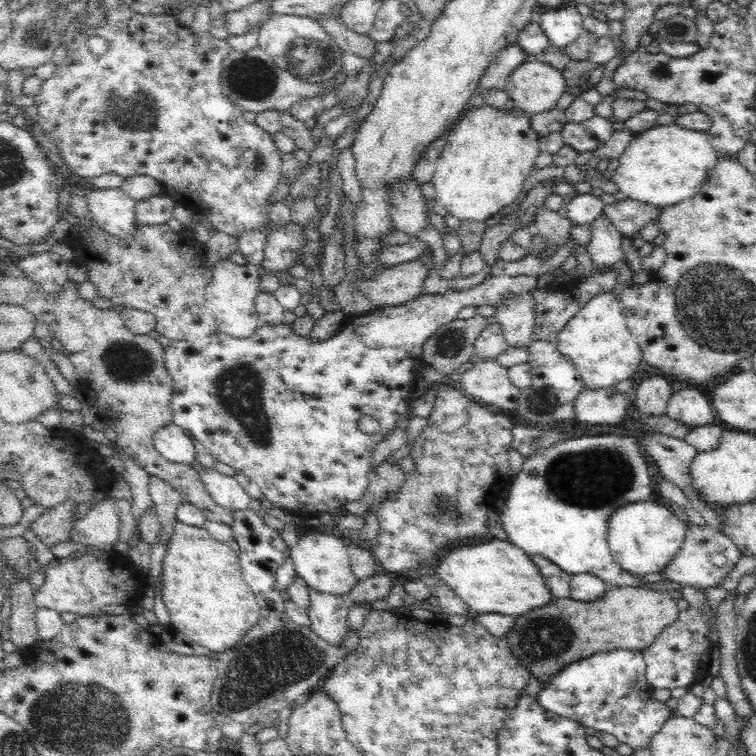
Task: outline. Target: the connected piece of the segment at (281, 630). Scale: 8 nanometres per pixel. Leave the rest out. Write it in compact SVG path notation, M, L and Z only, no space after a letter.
M246 509L233 511L235 547L241 564L241 573L260 607L261 617L256 626L236 644L233 650L223 653L210 652L215 660L218 674L211 692L211 707L214 713L225 714L242 725L248 734L258 734L264 728L272 727L278 712L286 706L293 706L322 684L331 671L352 653L347 647L330 644L320 638L310 627L296 624L285 614L285 598L277 586L276 570L290 555L291 547L286 545L275 529L267 526L259 516Z

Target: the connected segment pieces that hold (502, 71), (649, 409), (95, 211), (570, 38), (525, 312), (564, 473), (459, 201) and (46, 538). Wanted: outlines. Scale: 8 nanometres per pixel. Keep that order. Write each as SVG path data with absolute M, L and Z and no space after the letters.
M516 43L504 48L482 74L478 86L479 93L483 95L491 90L504 89L508 76L516 66L525 62L525 57L525 52Z
M658 374L640 382L631 393L632 404L639 414L660 416L667 410L667 403L673 396L676 385L666 376Z
M96 186L84 197L93 222L111 236L126 237L132 234L136 201L120 187L100 189Z
M572 5L559 9L542 9L538 11L536 20L549 43L560 49L576 41L583 31L583 16Z
M524 293L506 299L496 308L497 322L503 328L503 335L509 347L529 350L534 328L534 306L532 295Z
M639 434L624 436L584 436L554 444L548 450L538 450L524 462L522 472L511 484L504 502L500 522L508 536L508 542L522 548L527 555L538 555L556 564L568 574L590 573L601 578L609 587L636 586L641 580L631 576L614 560L607 543L607 523L610 514L624 506L655 498L646 458L640 454Z
M484 105L465 110L444 139L444 148L436 160L430 183L436 201L448 214L461 222L490 223L504 208L519 202L524 180L535 168L539 154L539 136L520 109L502 111Z
M72 501L56 505L38 514L36 520L30 523L30 531L48 547L68 541L74 526L72 519L74 511L75 506Z

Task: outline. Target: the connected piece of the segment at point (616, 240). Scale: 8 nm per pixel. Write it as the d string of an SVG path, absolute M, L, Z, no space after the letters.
M600 215L591 224L591 240L587 244L587 252L596 270L611 267L618 262L626 262L622 251L622 235L612 224L608 223L606 215Z

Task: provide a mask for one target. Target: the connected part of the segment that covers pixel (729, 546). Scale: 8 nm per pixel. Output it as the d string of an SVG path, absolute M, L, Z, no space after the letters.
M691 523L686 530L685 538L682 540L678 552L666 564L666 568L660 574L665 576L666 579L678 582L683 587L695 586L706 589L710 586L720 585L722 578L734 568L740 557L738 547L721 530L708 525L700 528L698 524Z

